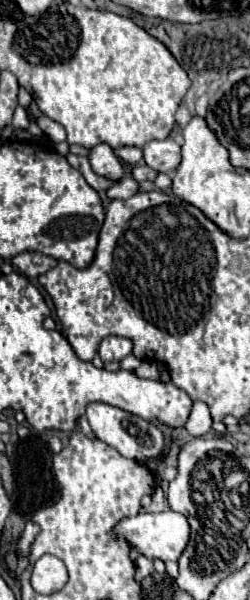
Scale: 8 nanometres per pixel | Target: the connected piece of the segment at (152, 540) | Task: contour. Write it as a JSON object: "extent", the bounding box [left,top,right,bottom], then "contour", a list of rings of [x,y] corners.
{"extent":[113,511,189,561],"contour":[[[163,511],[163,513],[139,513],[135,517],[123,519],[115,529],[113,535],[121,535],[129,541],[131,547],[137,547],[141,555],[149,559],[161,559],[161,561],[177,561],[187,543],[189,543],[189,521],[185,515],[177,511]]]}

